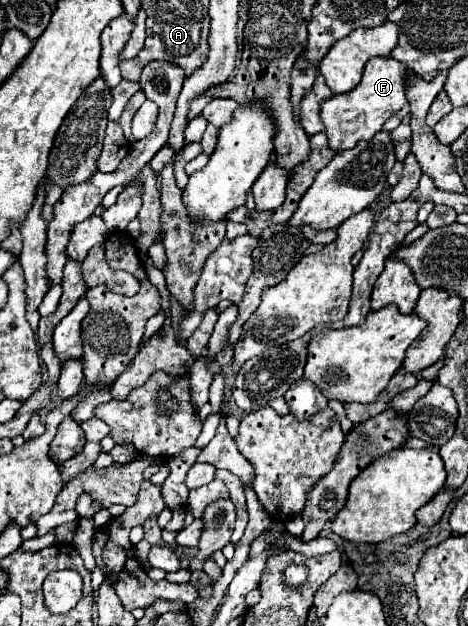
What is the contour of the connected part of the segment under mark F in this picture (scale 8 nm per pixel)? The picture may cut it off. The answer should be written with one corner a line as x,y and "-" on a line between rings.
390,55
370,59
366,63
364,77
356,89
352,89
350,93
334,95
332,99
322,103
320,117
322,123
326,125
330,147
334,151
340,151
340,149
352,149
360,141
370,141
382,129
386,119
398,113
400,107
406,103
404,91
408,77
410,77
410,69
404,63
392,59

